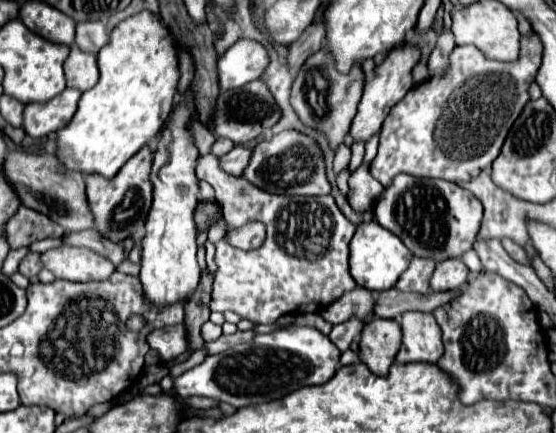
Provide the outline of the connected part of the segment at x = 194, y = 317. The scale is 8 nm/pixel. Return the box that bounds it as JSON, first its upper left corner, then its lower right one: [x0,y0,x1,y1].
[184,270,212,354]

